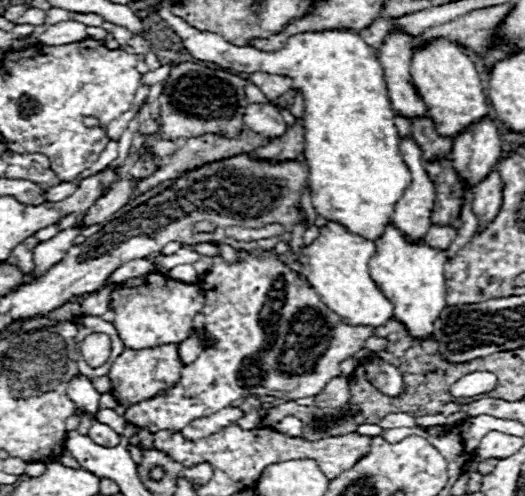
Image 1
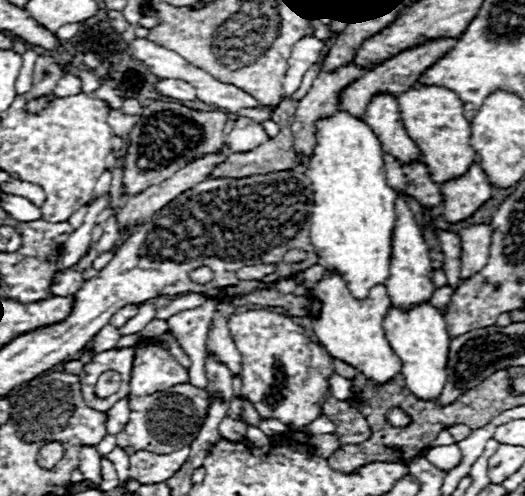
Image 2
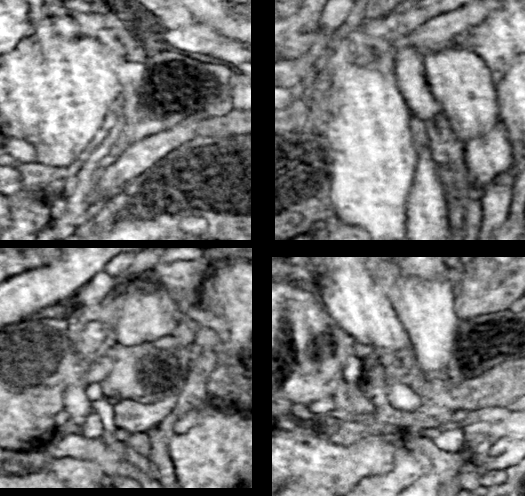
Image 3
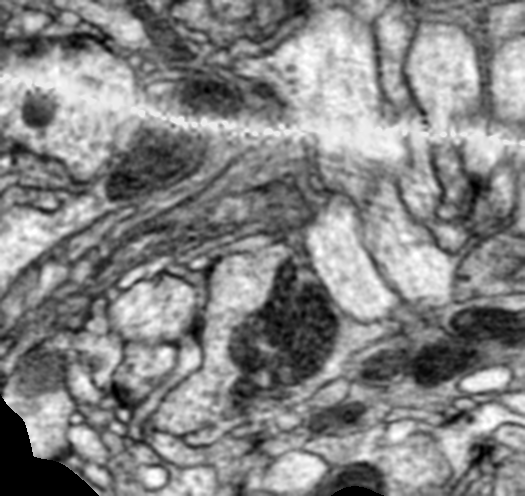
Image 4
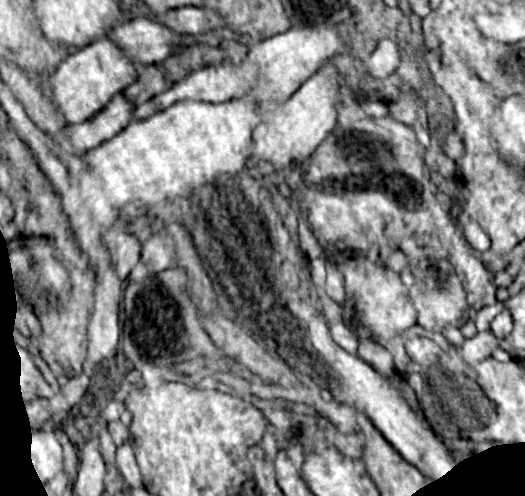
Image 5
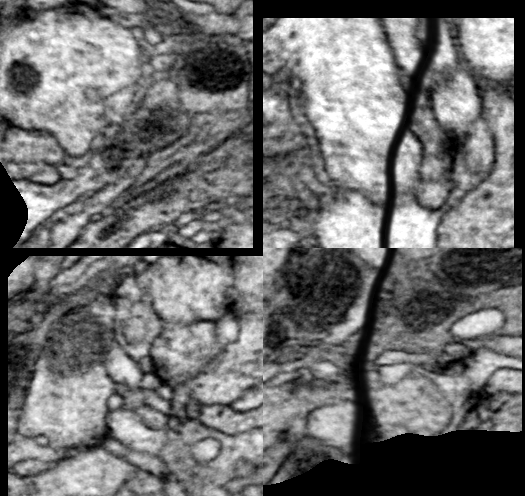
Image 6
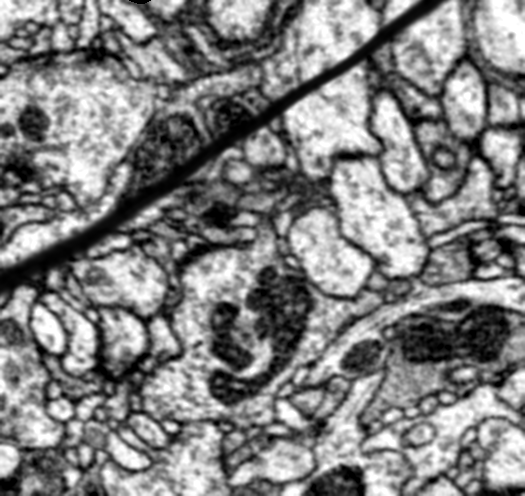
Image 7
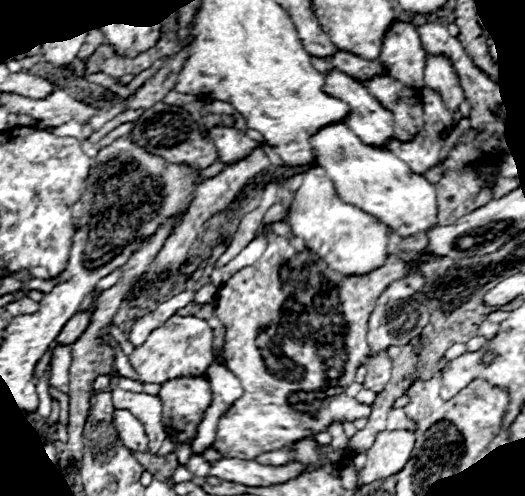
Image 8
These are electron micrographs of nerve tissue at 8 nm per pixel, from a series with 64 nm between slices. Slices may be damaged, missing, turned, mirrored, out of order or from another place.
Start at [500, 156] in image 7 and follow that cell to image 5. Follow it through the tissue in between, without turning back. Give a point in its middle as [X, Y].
[183, 20]

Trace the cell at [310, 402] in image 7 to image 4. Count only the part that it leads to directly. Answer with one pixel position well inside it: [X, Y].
[335, 393]

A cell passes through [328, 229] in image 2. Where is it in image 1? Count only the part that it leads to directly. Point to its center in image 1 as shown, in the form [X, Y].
[357, 175]

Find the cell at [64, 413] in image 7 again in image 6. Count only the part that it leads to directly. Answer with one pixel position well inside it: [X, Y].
[123, 425]

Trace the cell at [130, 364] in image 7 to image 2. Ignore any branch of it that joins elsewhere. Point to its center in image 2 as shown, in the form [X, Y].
[163, 423]

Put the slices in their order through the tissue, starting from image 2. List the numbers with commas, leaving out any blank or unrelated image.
2, 3, 5, 1, 6, 4, 8, 7

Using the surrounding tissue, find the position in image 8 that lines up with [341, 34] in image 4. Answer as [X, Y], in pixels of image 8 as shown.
[248, 12]

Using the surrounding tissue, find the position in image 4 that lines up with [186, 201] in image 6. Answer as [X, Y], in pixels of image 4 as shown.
[186, 229]

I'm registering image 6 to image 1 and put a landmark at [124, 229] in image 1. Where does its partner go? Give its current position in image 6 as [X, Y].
[138, 204]

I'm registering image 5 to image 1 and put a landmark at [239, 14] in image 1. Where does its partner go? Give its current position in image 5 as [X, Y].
[62, 312]

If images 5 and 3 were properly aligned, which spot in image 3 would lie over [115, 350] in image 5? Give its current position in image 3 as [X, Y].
[172, 43]

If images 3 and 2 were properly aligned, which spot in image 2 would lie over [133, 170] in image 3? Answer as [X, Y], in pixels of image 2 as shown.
[135, 222]

